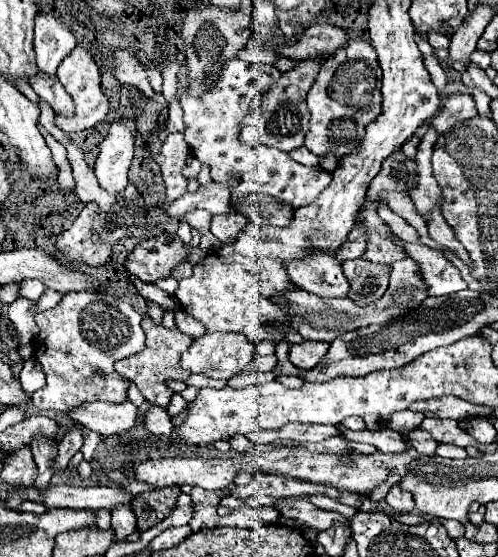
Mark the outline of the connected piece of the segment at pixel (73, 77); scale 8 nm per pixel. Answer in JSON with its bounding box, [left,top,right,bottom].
[55,46,107,132]

